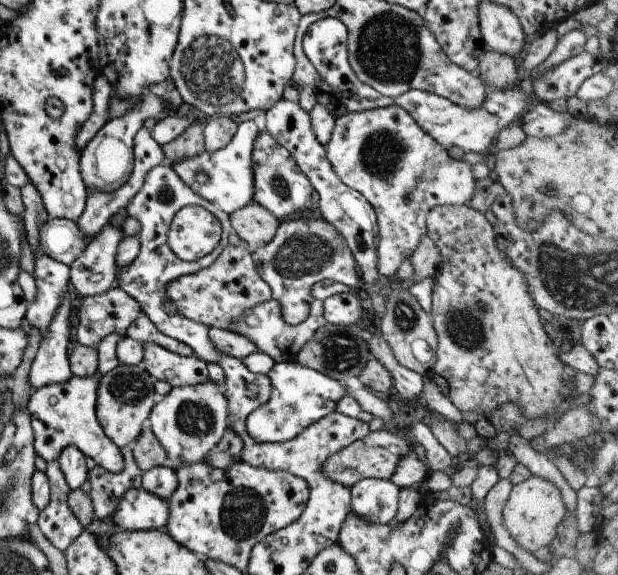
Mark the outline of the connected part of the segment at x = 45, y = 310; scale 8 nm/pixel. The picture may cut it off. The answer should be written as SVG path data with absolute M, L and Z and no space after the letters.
M42 250L33 254L35 255L34 278L37 297L27 306L25 318L31 326L40 328L43 336L58 305L68 294L70 267L50 258Z

